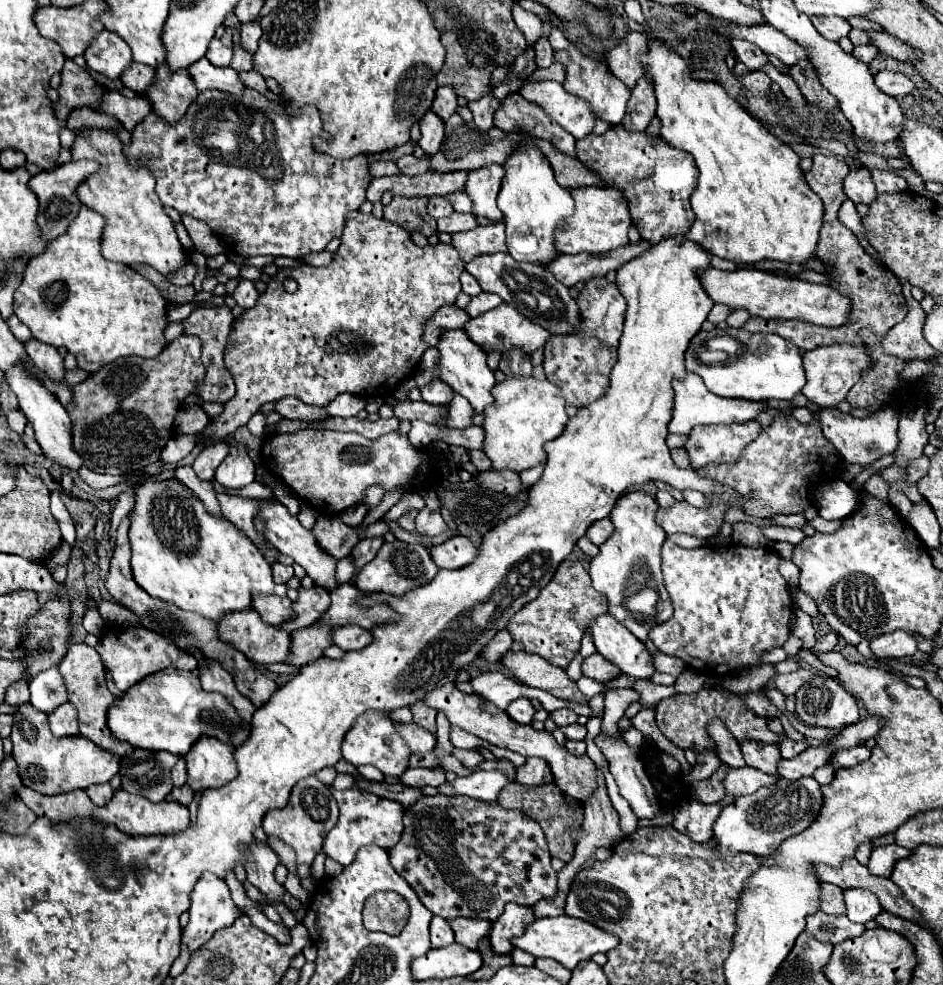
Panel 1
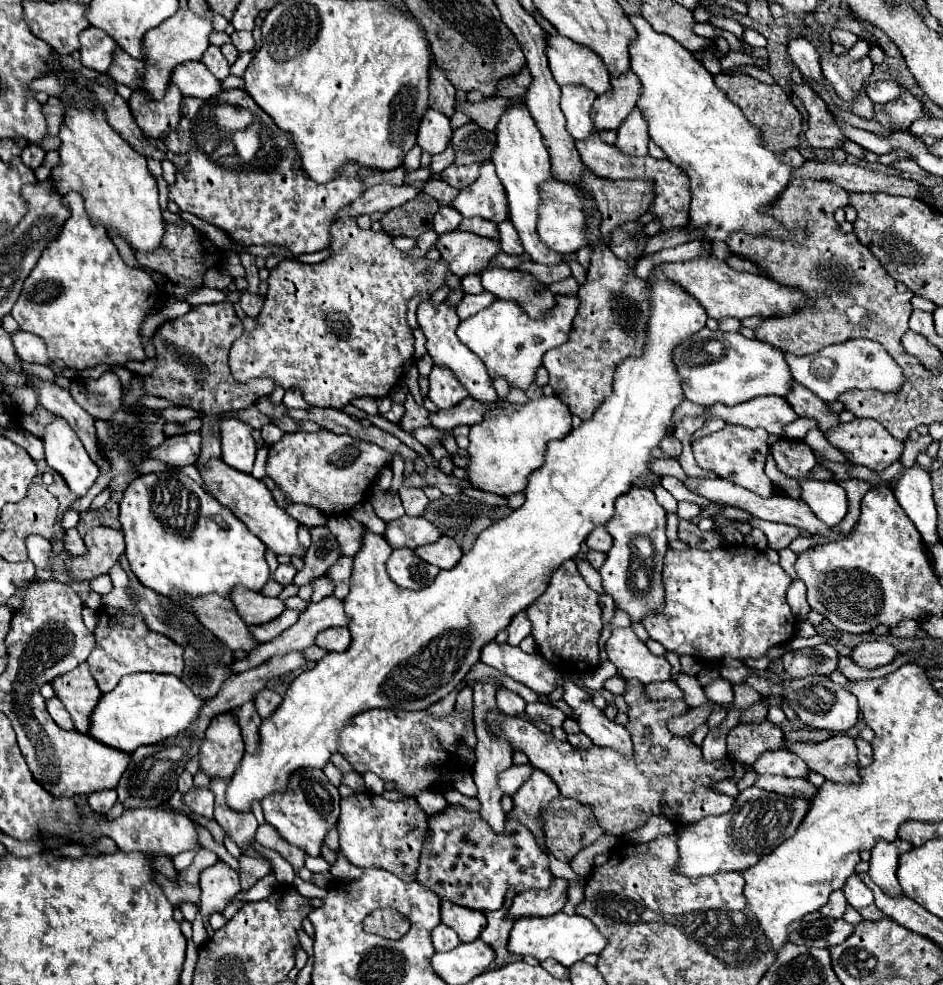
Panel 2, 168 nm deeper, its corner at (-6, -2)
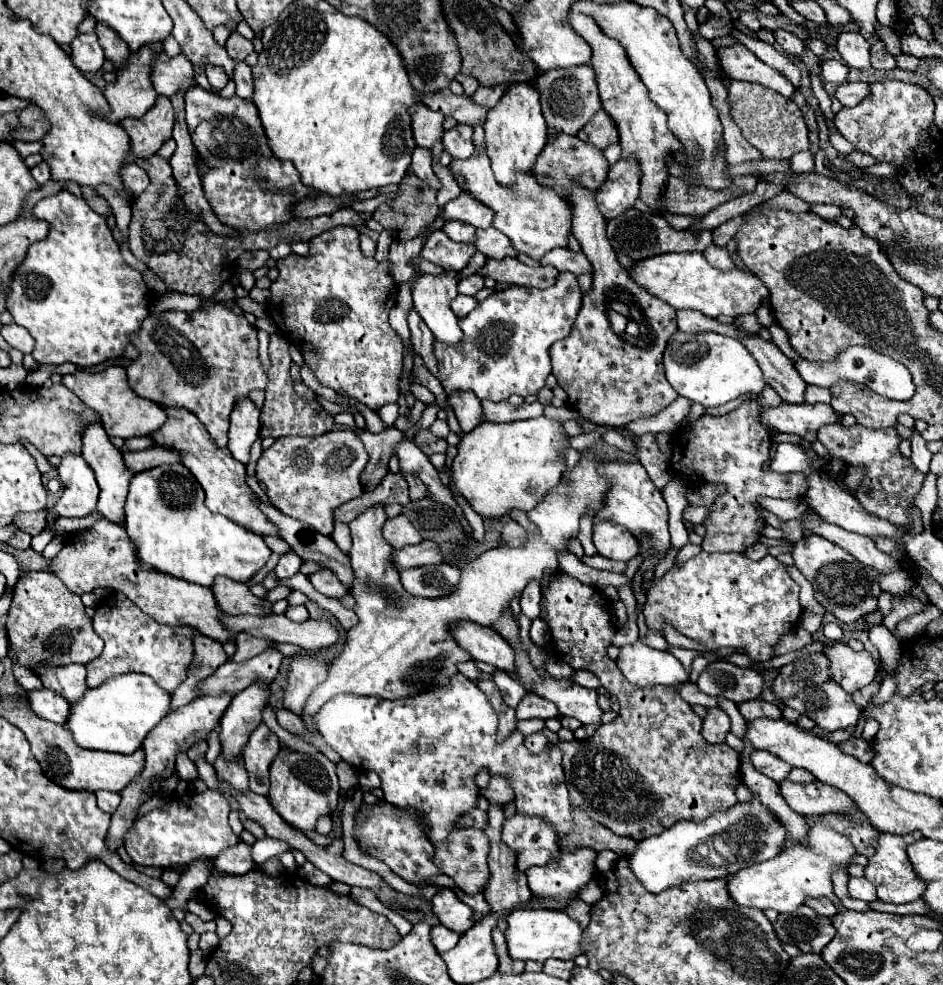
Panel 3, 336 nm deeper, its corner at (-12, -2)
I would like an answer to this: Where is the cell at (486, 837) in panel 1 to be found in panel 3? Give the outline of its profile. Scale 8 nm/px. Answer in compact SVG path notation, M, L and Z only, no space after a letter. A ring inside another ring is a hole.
M459 828L455 830L445 842L435 844L435 864L437 868L451 876L457 886L465 892L465 894L479 894L489 880L489 868L487 868L487 856L489 856L489 840L485 836L483 830L475 830L475 828Z

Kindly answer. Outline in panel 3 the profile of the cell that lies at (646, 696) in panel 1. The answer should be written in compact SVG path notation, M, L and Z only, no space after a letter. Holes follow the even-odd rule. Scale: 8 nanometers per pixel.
M575 670L571 678L573 678L579 686L585 686L585 688L599 688L599 686L601 686L601 684L599 684L599 678L593 676L593 674L587 672L587 670Z

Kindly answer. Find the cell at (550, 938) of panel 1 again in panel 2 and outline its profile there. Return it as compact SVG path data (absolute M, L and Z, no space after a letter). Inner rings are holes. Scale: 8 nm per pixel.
M557 912L547 918L519 918L515 920L513 930L509 934L509 952L519 956L533 956L539 962L547 958L555 958L567 968L589 954L601 954L605 946L607 940L599 934L599 930L593 926L591 920L581 918L577 914L567 916L563 912Z

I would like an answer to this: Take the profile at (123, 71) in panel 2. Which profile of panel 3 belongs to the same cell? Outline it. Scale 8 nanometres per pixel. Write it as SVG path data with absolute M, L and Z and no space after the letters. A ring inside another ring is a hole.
M97 22L95 34L97 34L97 38L99 38L99 44L101 44L103 52L105 52L105 58L111 60L111 62L115 64L115 68L125 66L125 60L127 60L127 56L129 56L131 52L129 52L129 48L127 48L127 44L121 40L121 36L115 34L113 28L105 26L103 22Z

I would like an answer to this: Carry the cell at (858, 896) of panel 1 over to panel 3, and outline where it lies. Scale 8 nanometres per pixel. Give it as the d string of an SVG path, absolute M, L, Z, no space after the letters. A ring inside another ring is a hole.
M849 878L847 888L849 888L849 894L851 894L853 898L859 898L859 900L863 900L863 902L871 902L871 900L877 898L875 886L869 884L865 878Z

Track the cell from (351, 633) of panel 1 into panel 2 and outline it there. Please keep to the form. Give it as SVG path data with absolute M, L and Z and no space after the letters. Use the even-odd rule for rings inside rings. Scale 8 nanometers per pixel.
M329 628L321 632L315 640L317 646L329 650L329 652L345 652L351 642L351 632L349 628Z

